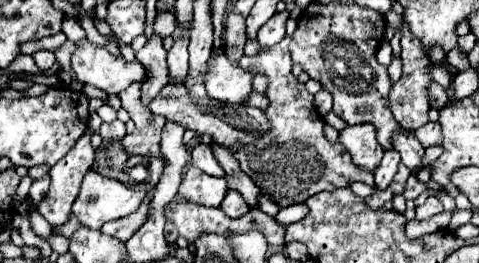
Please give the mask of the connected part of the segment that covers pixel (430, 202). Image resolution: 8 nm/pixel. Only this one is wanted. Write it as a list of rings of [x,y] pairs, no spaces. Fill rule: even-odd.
[[[430,196],[422,206],[416,208],[416,218],[418,220],[426,220],[434,214],[440,214],[442,212],[442,202],[436,198],[436,196]]]

